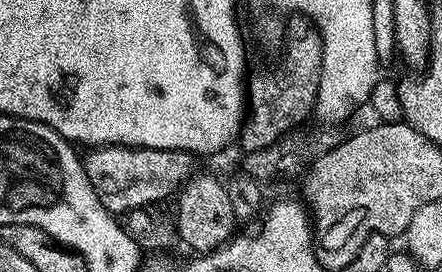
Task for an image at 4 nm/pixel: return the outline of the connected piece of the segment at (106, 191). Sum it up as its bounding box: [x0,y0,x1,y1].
[82,147,197,217]

